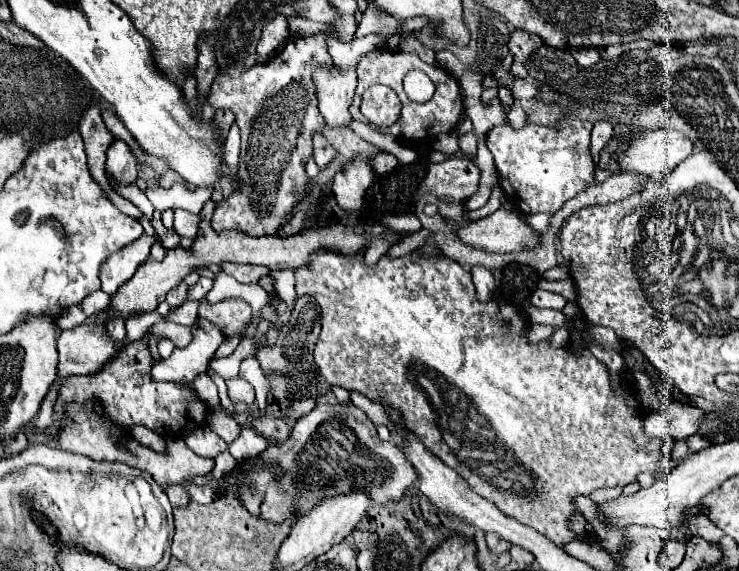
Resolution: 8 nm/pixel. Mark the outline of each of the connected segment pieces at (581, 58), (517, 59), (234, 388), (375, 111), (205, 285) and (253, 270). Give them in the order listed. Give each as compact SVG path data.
M577 49L577 51L571 51L571 53L583 69L589 69L599 61L599 49Z
M513 31L511 33L511 39L509 39L509 51L513 55L513 65L511 65L511 71L517 75L517 77L527 77L527 59L543 45L541 39L533 33L527 33L527 31Z
M241 377L227 379L227 389L229 389L229 399L233 403L245 403L245 405L253 405L255 403L253 385L249 385L245 379L241 379Z
M371 87L363 93L361 113L375 127L391 127L399 121L401 101L389 87Z
M201 277L195 285L189 287L185 301L199 301L199 299L203 299L203 297L207 295L207 291L211 289L211 285L213 285L213 283L211 283L209 277Z
M223 263L221 269L227 269L231 277L235 277L239 283L257 285L261 277L269 275L269 269L263 265L241 265L241 263Z

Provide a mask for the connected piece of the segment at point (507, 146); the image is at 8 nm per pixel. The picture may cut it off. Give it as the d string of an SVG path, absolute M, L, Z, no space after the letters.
M573 121L571 127L565 127L563 131L553 131L549 127L525 127L521 131L513 131L507 127L495 127L487 135L487 147L493 153L495 167L499 173L499 185L508 197L509 203L517 205L517 209L525 215L529 213L555 213L565 201L581 193L585 187L593 185L593 171L595 165L589 155L589 135L591 135L591 123L587 121Z

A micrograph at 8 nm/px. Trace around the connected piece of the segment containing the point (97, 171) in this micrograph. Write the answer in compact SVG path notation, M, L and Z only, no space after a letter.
M97 101L85 111L85 115L79 123L79 133L81 133L83 143L85 143L85 153L89 159L91 177L105 191L109 191L109 183L107 183L107 175L105 175L105 153L111 147L111 143L115 141L115 137L105 127Z

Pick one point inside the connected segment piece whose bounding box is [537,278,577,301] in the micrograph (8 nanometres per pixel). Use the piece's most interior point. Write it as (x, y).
(566, 288)

